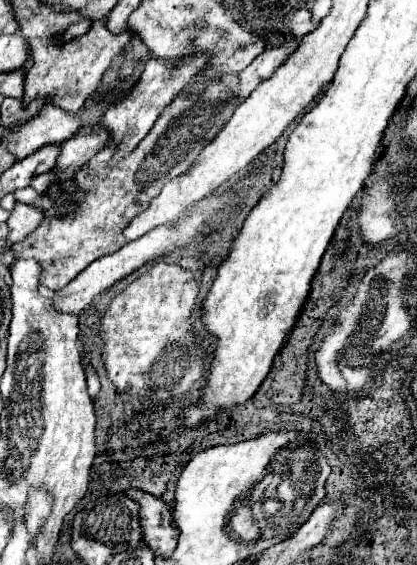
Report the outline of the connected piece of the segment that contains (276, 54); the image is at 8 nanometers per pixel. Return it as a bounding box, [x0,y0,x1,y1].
[238,39,302,99]

